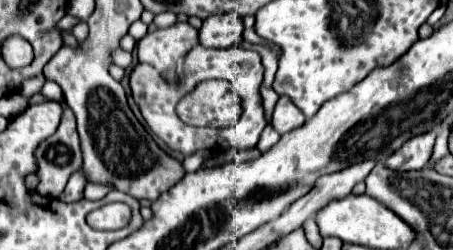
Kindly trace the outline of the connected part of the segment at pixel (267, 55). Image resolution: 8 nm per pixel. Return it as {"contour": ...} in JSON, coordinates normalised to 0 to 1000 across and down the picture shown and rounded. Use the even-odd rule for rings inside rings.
{"contour":[[[539,164],[539,172],[530,172],[525,188],[530,188],[530,196],[561,196],[561,204],[570,204],[570,212],[574,212],[585,276],[578,340],[589,352],[600,352],[609,296],[609,260],[614,260],[614,236],[609,236],[605,196],[596,196],[592,180],[565,180],[565,172],[543,172],[543,164]]]}

